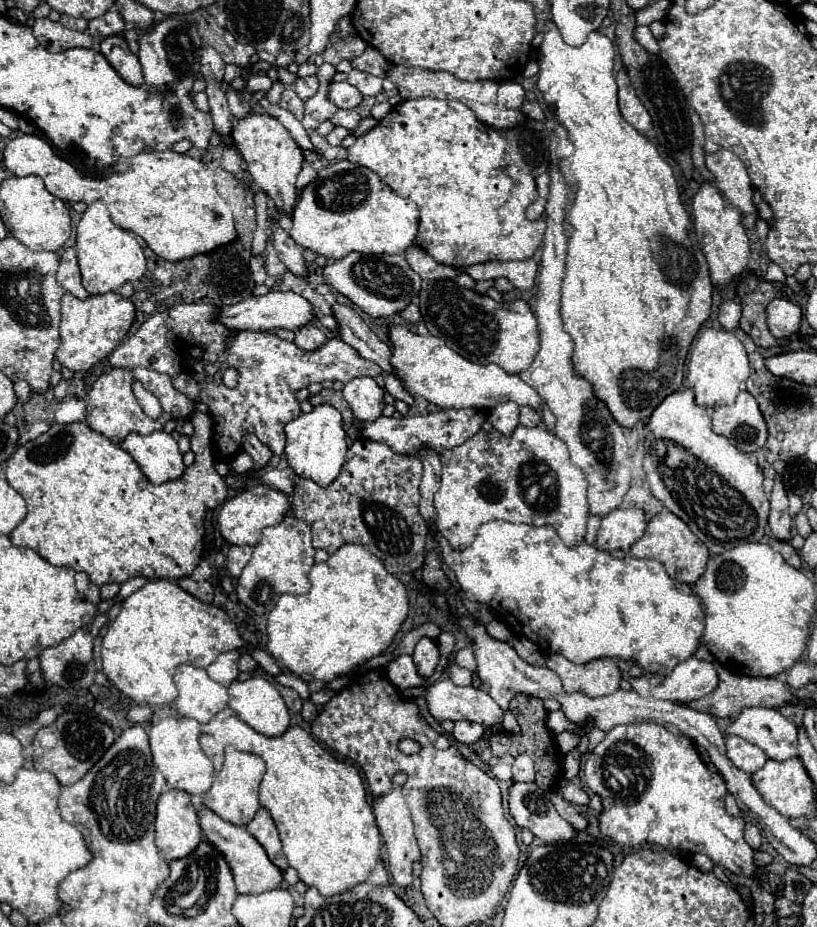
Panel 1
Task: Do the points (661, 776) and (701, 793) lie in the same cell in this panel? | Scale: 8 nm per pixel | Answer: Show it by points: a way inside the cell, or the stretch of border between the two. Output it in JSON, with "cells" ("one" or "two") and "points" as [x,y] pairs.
{"cells":"one","points":[[693,792]]}

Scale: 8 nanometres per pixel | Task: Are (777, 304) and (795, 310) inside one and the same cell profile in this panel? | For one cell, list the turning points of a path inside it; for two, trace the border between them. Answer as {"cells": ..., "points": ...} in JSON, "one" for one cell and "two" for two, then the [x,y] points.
{"cells":"one","points":[[786,307]]}

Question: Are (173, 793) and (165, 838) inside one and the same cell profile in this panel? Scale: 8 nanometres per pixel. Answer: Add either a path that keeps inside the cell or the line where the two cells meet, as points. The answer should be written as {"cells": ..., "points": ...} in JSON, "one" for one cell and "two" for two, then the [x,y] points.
{"cells":"one","points":[[165,816]]}

